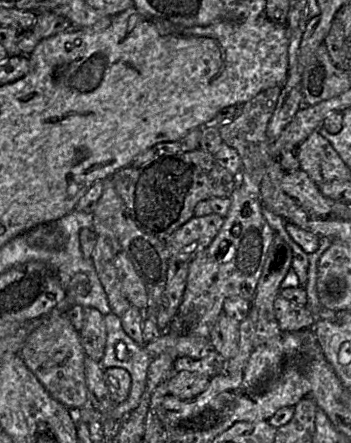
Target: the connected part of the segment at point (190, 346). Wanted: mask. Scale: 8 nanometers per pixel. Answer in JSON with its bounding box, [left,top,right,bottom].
[144,329,212,395]

